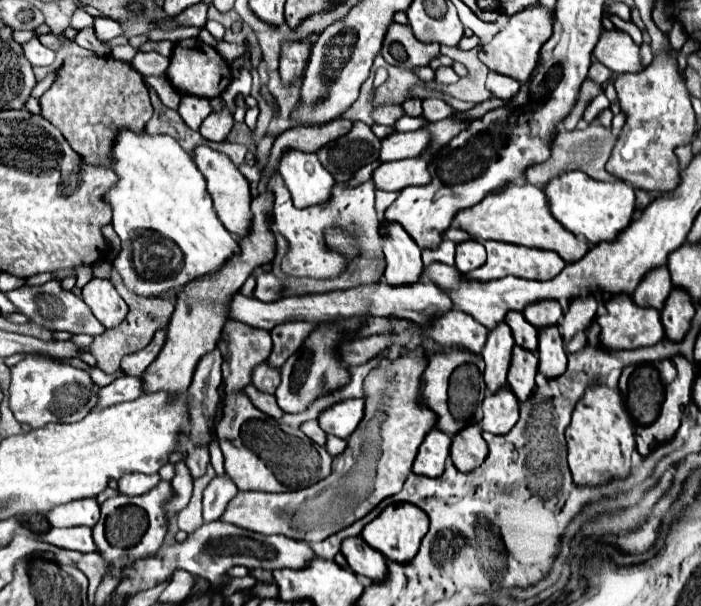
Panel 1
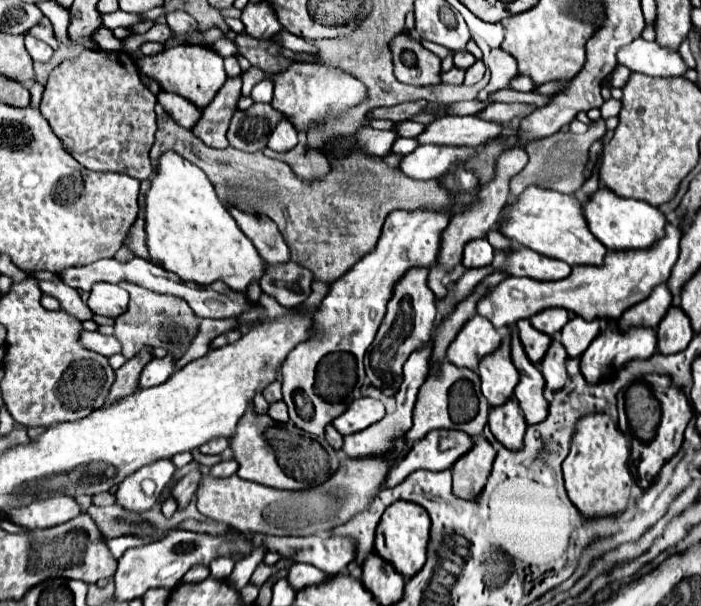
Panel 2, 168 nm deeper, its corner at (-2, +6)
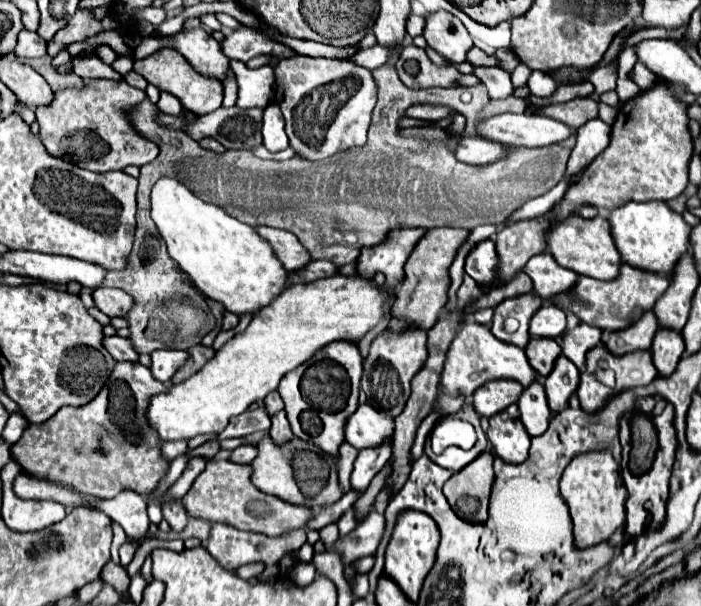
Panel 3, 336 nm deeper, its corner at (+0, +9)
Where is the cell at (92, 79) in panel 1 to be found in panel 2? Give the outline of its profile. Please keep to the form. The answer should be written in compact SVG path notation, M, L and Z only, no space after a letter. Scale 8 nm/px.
M84 49L50 73L40 113L82 167L124 173L144 181L152 173L148 153L156 133L154 105L156 95L142 83L136 61L128 53Z

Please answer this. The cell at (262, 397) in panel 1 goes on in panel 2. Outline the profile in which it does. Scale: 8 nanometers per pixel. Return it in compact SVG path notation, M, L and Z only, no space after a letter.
M284 401L270 403L270 407L268 407L268 415L272 415L272 419L274 419L274 421L278 421L278 423L286 423L286 421L288 421L286 403L284 403Z

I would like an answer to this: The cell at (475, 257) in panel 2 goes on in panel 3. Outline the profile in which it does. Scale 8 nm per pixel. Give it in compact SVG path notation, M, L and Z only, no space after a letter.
M482 240L474 246L474 250L466 256L466 274L476 280L480 288L490 288L494 280L498 280L498 254L492 240Z

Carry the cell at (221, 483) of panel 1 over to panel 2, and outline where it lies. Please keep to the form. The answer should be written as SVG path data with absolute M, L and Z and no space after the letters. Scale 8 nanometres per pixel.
M228 459L228 461L222 461L222 463L216 463L212 469L210 469L210 475L212 477L228 477L228 475L234 475L238 471L238 463L234 459Z

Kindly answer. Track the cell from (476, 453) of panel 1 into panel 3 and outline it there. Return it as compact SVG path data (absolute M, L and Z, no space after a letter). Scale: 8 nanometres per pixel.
M484 452L476 460L472 460L462 472L452 474L452 478L446 480L444 484L444 496L452 504L452 510L466 522L472 524L484 524L488 520L488 498L490 498L490 488L494 482L494 470L492 470L492 460L494 456Z

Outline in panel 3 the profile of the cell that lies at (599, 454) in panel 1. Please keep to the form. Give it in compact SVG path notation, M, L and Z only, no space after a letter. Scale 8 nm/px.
M608 450L576 456L562 474L560 494L570 508L570 516L574 522L574 548L582 550L596 546L608 540L616 532L616 528L624 524L624 504L628 492L620 476L618 462Z

